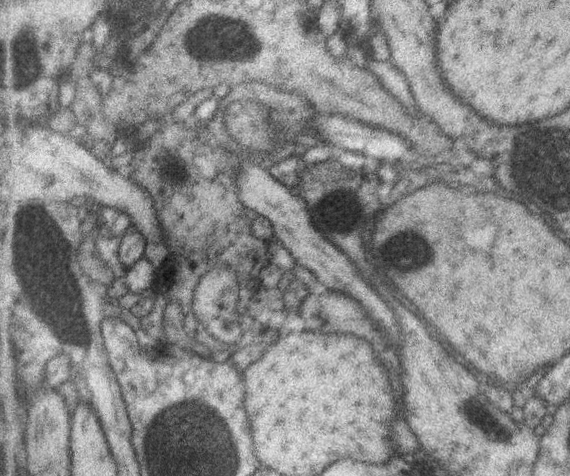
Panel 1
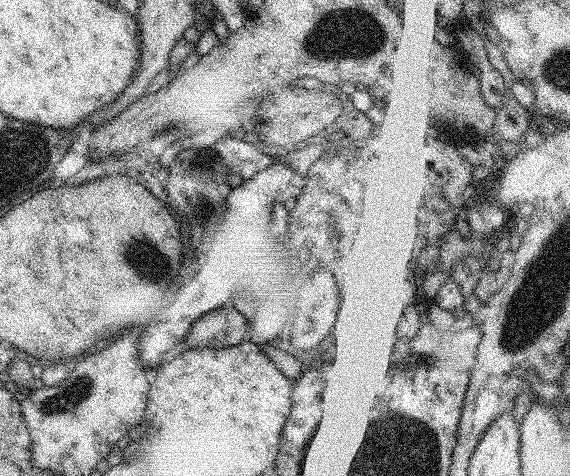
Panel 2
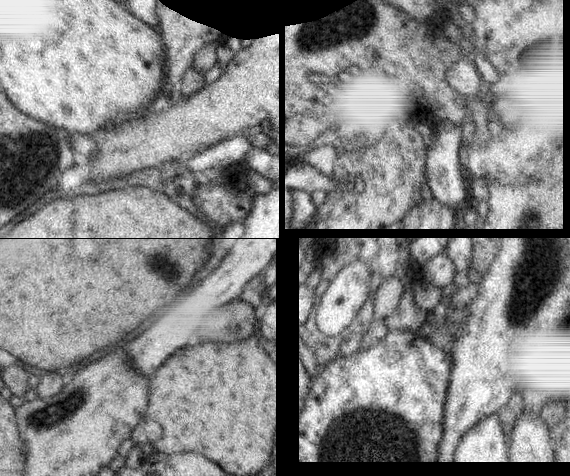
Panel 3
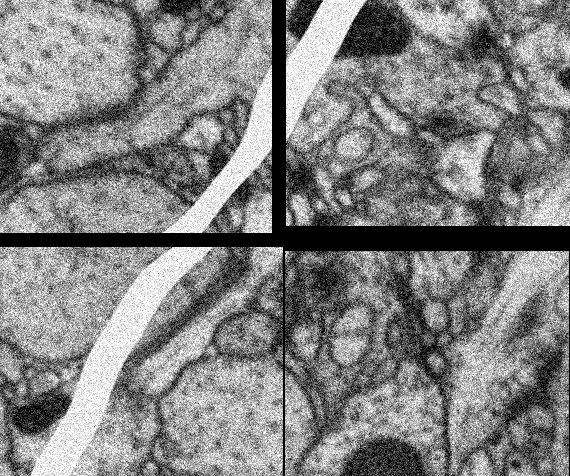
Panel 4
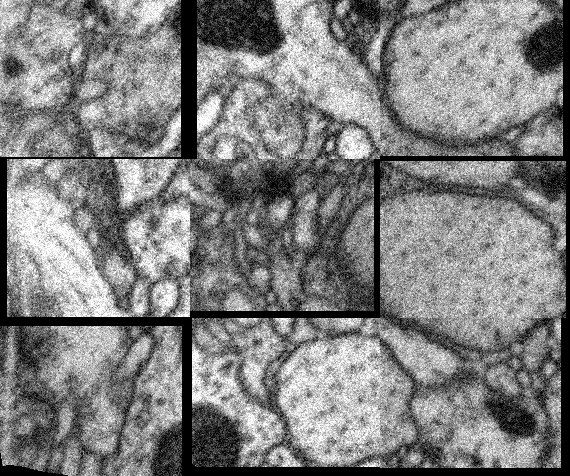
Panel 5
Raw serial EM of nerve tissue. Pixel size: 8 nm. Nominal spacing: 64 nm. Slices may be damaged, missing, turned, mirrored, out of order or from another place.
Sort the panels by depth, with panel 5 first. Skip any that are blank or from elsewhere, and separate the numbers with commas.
5, 4, 3, 2, 1

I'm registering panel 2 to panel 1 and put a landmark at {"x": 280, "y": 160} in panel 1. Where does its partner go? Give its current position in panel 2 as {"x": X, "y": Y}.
{"x": 265, "y": 147}

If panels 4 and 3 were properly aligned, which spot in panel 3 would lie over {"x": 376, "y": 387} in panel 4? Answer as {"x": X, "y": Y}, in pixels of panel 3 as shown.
{"x": 360, "y": 356}

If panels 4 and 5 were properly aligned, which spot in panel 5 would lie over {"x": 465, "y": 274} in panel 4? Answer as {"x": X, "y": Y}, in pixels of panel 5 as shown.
{"x": 133, "y": 254}

